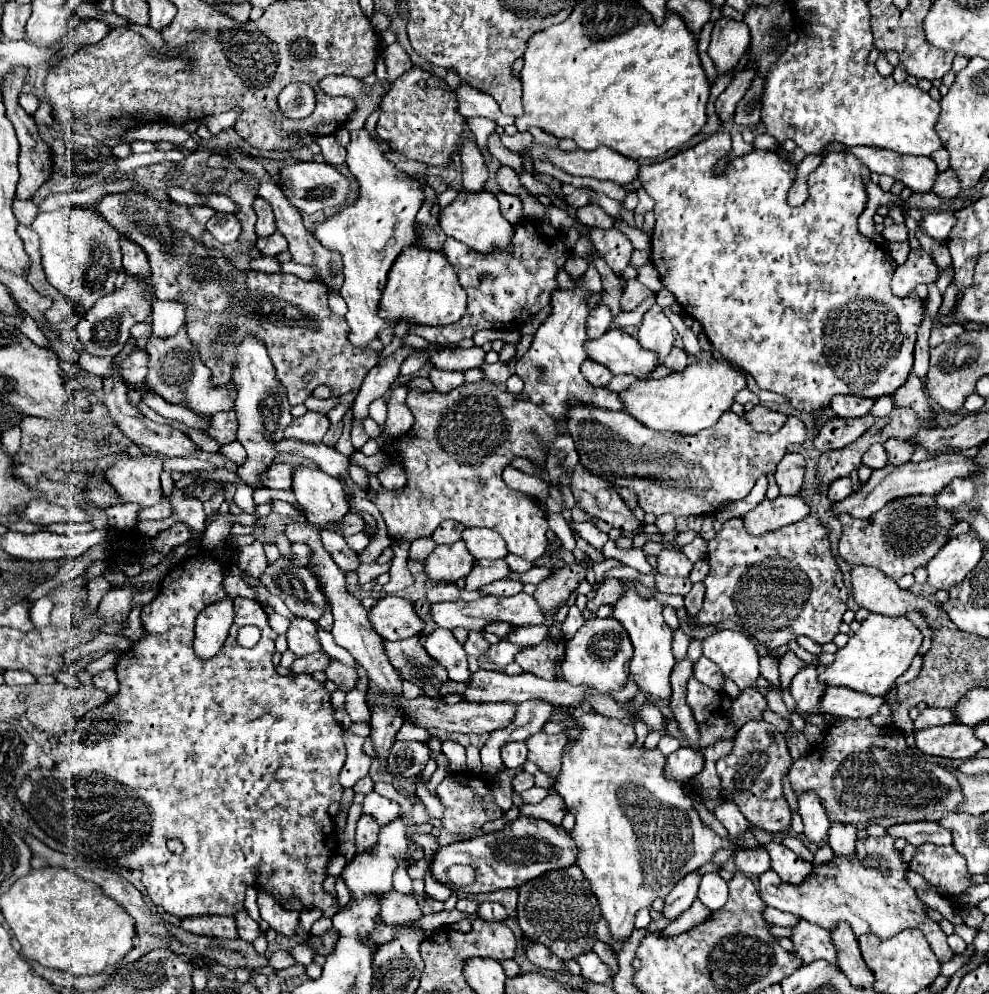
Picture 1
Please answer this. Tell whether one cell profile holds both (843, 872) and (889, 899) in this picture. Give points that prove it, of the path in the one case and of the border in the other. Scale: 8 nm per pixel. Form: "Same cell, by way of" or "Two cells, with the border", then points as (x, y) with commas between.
Same cell, by way of (871, 895), (890, 898)

